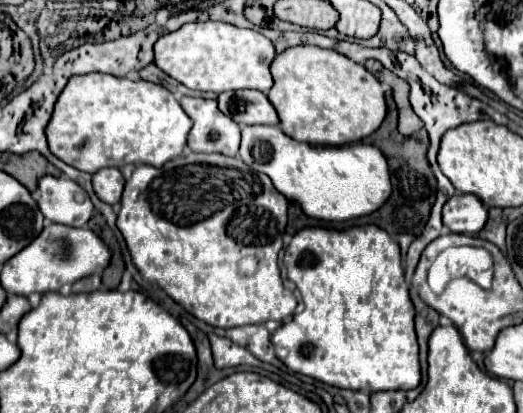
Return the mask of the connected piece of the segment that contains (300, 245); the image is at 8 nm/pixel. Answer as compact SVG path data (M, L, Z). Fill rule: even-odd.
M322 226L302 228L286 248L288 278L300 290L304 312L294 314L274 334L276 356L292 370L324 384L348 390L412 390L420 384L418 342L414 332L414 306L404 282L398 244L378 226L332 230Z

